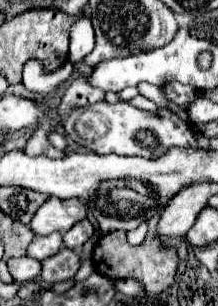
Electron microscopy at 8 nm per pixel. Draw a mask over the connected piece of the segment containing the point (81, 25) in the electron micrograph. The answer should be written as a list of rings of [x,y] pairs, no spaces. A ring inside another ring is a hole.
[[[79,17],[71,25],[71,41],[69,41],[69,61],[77,63],[83,57],[87,57],[95,47],[95,35],[93,35],[93,25],[89,17]]]

